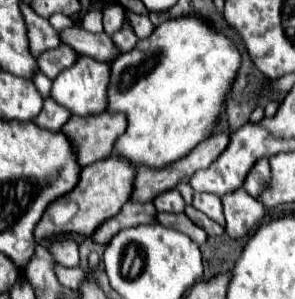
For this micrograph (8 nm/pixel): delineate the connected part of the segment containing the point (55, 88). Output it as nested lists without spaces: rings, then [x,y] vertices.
[[[80,55],[70,69],[54,79],[50,97],[68,107],[72,115],[94,115],[108,107],[108,83],[110,63]]]

